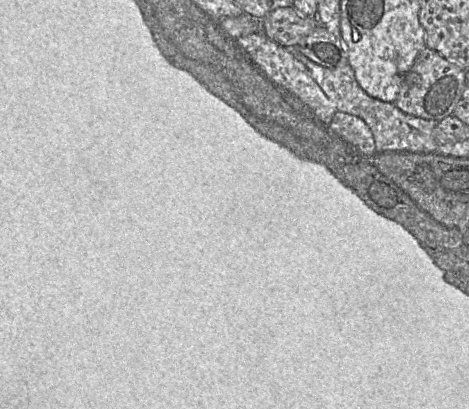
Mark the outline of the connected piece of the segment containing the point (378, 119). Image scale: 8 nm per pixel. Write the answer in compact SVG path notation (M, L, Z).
M302 54L295 55L305 65L326 96L334 103L337 112L355 115L369 124L375 139L376 153L431 154L435 153L441 145L433 135L438 121L406 114L395 103L383 102L369 96L358 84L353 69L349 65L330 69L312 62Z

